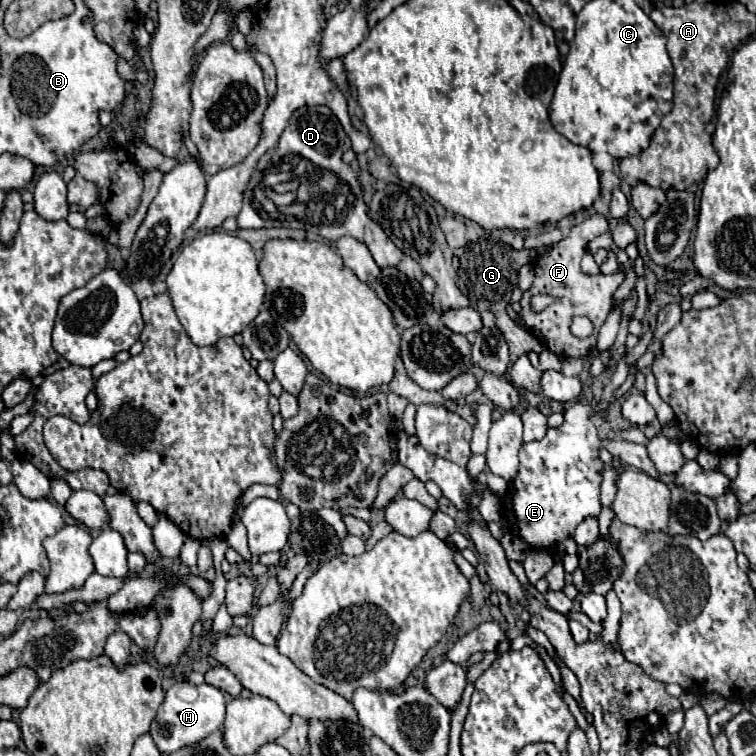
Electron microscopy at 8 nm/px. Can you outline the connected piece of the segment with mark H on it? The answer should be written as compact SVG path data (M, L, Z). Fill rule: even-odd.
M177 681L173 687L165 693L165 699L151 721L149 735L153 737L155 745L161 753L175 753L183 747L195 745L203 741L207 735L221 729L225 719L225 697L217 687L211 687L209 683L193 685L189 681Z

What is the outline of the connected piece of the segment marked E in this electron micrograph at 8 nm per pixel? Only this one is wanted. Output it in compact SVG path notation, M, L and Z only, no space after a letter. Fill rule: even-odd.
M589 365L579 375L585 397L565 409L565 423L557 429L549 427L539 441L523 443L519 449L519 471L511 481L511 503L507 513L513 517L517 537L533 549L553 549L555 543L573 537L575 527L587 517L599 517L599 485L603 463L599 459L597 429L589 421L591 379Z

